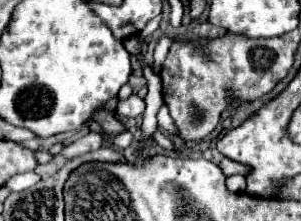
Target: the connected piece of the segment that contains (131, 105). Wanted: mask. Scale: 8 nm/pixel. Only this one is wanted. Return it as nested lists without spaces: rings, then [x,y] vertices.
[[[135,93],[129,99],[119,101],[119,105],[115,109],[115,113],[121,117],[139,117],[139,115],[143,115],[143,111],[145,111],[145,101],[141,97],[137,97]]]

